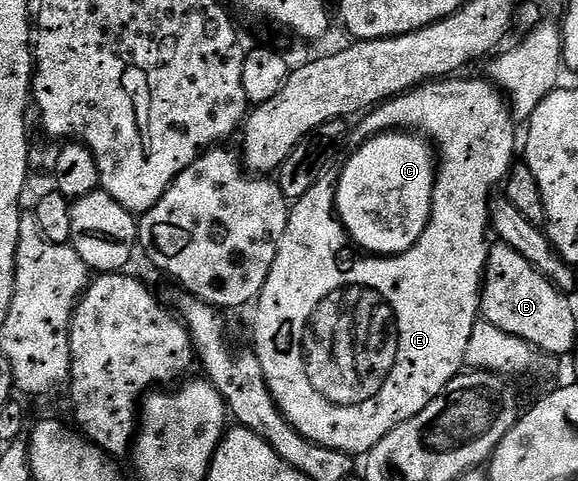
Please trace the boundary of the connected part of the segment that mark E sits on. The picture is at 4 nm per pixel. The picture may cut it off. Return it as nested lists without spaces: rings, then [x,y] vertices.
[[[447,77],[445,79],[436,79],[429,83],[422,83],[418,87],[413,87],[410,91],[405,91],[402,95],[397,95],[394,99],[386,99],[384,102],[379,103],[377,107],[371,107],[357,120],[358,124],[349,128],[345,146],[350,149],[355,149],[364,145],[367,141],[373,138],[374,135],[379,132],[387,131],[407,131],[413,133],[421,133],[433,146],[436,148],[437,154],[440,156],[440,162],[436,167],[436,174],[434,176],[434,192],[432,193],[431,201],[431,215],[430,220],[427,223],[427,227],[423,231],[423,235],[410,249],[401,255],[388,255],[385,257],[379,257],[375,254],[360,253],[359,248],[351,242],[349,233],[345,230],[342,224],[339,222],[339,218],[335,212],[335,187],[338,184],[339,176],[335,174],[333,170],[327,169],[325,173],[320,177],[320,181],[316,181],[316,185],[312,185],[312,189],[308,189],[308,193],[304,193],[302,199],[297,200],[291,206],[290,220],[288,225],[284,229],[284,237],[280,237],[280,245],[276,249],[276,261],[272,261],[272,269],[268,273],[268,277],[264,281],[262,286],[262,292],[258,294],[256,300],[256,308],[258,312],[254,315],[254,344],[252,344],[252,350],[257,355],[260,361],[260,369],[264,369],[264,377],[268,381],[268,389],[272,393],[272,397],[276,401],[276,405],[284,413],[284,417],[292,426],[294,426],[299,433],[304,437],[308,437],[308,441],[312,441],[316,445],[324,445],[328,449],[336,449],[337,451],[343,451],[344,454],[351,457],[365,456],[372,448],[380,441],[384,441],[384,437],[388,437],[388,433],[392,433],[392,429],[399,427],[404,421],[408,421],[412,417],[416,417],[416,413],[420,413],[420,409],[424,409],[424,405],[428,405],[434,400],[440,392],[448,385],[448,381],[452,381],[460,372],[467,366],[466,354],[468,353],[468,341],[472,338],[472,329],[474,324],[479,322],[480,308],[482,305],[482,279],[486,275],[486,262],[490,256],[491,244],[486,243],[486,234],[491,234],[492,228],[490,226],[490,204],[492,202],[492,196],[495,194],[494,187],[501,188],[507,175],[510,174],[510,168],[514,166],[516,162],[516,156],[514,156],[514,146],[519,146],[520,139],[514,136],[514,126],[516,126],[516,120],[512,114],[511,108],[508,106],[507,100],[500,94],[499,88],[495,86],[489,78],[483,77],[483,79],[462,79],[463,77]]]

